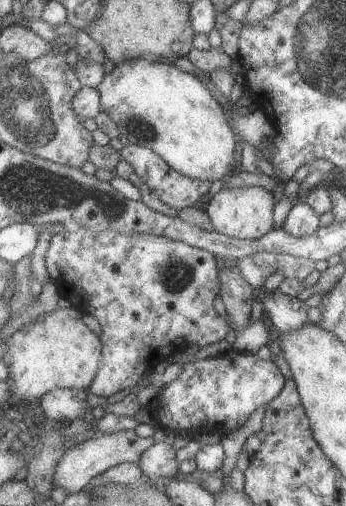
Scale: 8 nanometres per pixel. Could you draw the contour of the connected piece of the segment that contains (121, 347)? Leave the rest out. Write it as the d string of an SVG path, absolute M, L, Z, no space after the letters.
M64 229L51 236L45 259L50 279L60 285L60 293L64 293L72 305L76 306L84 314L91 314L96 318L102 327L102 334L100 336L104 346L104 359L89 389L91 393L100 397L101 400L110 397L110 395L114 395L114 393L120 393L120 391L124 391L124 389L133 391L134 387L138 385L138 381L140 381L148 371L152 371L158 363L171 361L177 353L185 351L195 343L201 347L203 345L212 345L212 343L216 343L216 341L222 341L222 339L226 339L226 335L228 335L228 331L230 331L230 325L226 323L224 317L218 315L216 305L214 305L216 297L221 295L221 279L219 278L218 257L211 251L195 248L189 243L179 242L178 240L163 235L121 234L114 230L95 232L87 229L71 232Z

